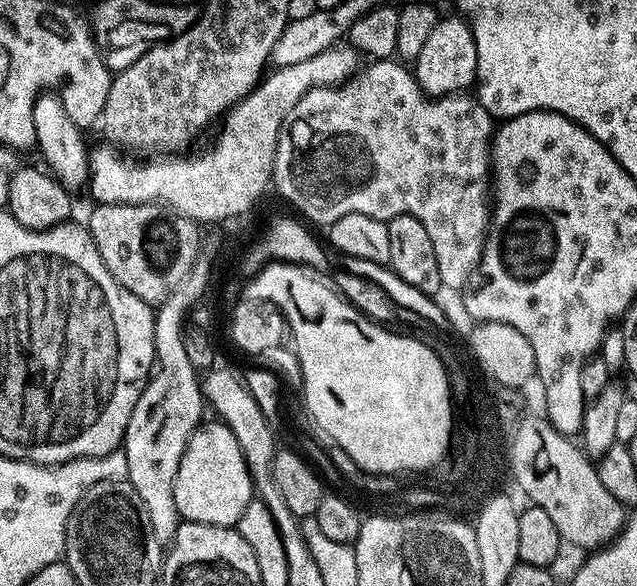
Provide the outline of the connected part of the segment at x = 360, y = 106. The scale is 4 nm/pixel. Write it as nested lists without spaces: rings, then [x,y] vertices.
[[[377,59],[369,66],[349,78],[344,85],[320,85],[307,95],[303,95],[295,107],[289,112],[285,124],[281,126],[281,134],[277,139],[277,150],[273,159],[272,188],[281,192],[285,201],[290,201],[298,214],[306,213],[322,227],[332,225],[335,219],[343,219],[343,215],[358,213],[371,215],[380,221],[389,222],[392,217],[411,215],[423,223],[427,235],[431,235],[431,243],[435,243],[435,259],[439,263],[439,279],[441,284],[460,290],[474,276],[477,264],[481,262],[481,253],[485,250],[485,234],[489,231],[491,216],[491,138],[495,132],[495,119],[477,102],[476,96],[468,92],[448,93],[445,97],[428,97],[419,87],[414,70],[408,64],[397,59]]]

